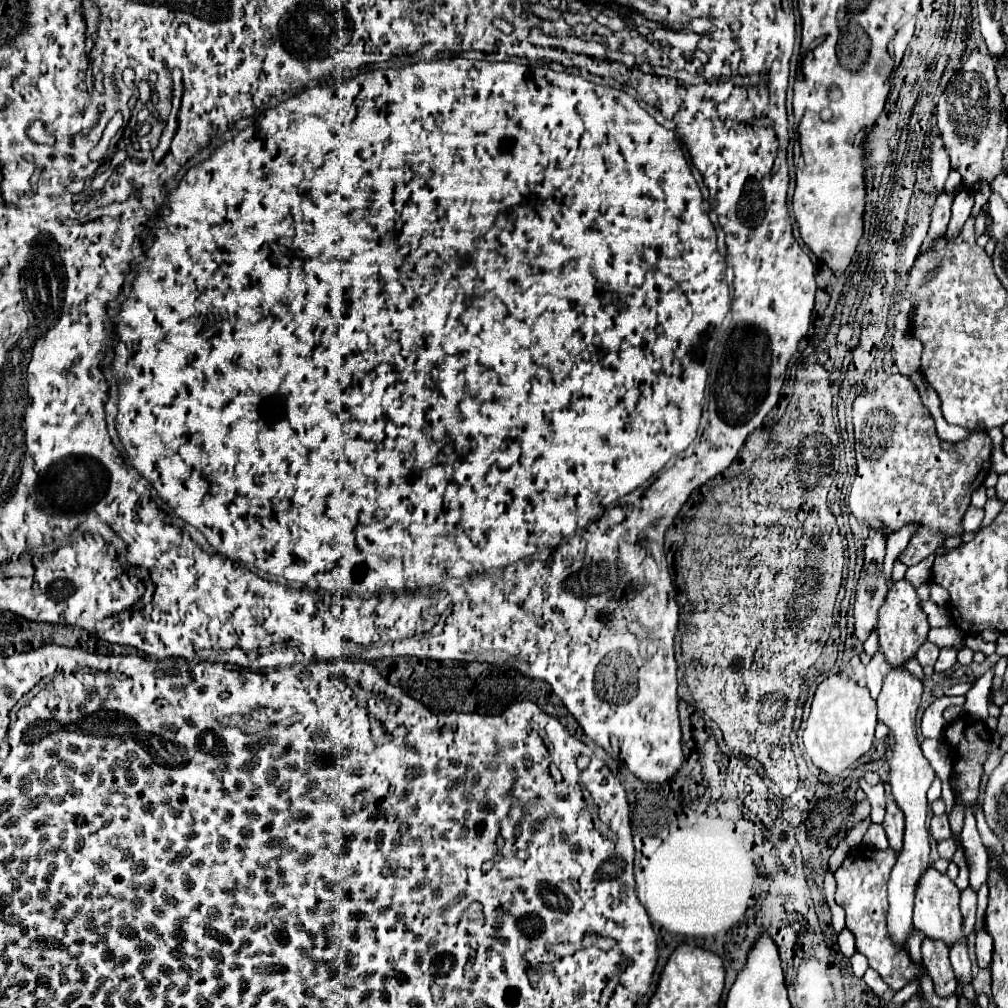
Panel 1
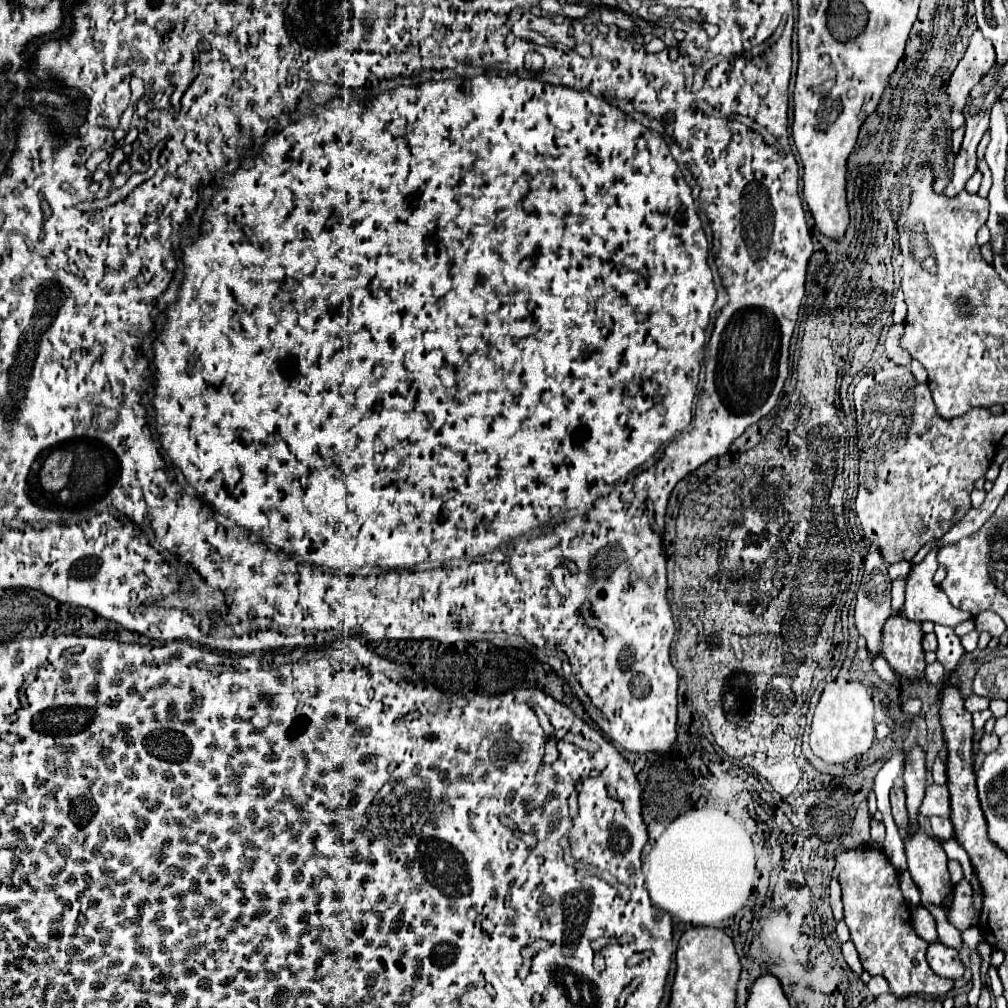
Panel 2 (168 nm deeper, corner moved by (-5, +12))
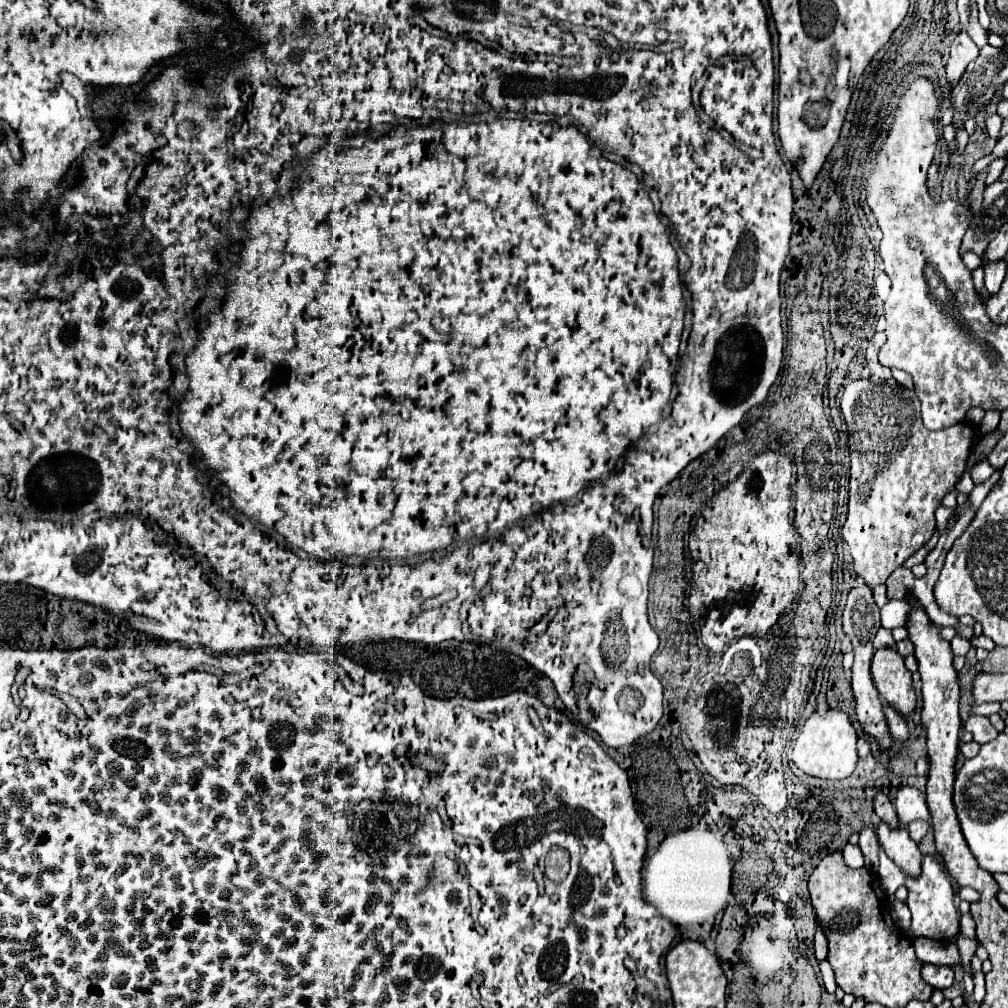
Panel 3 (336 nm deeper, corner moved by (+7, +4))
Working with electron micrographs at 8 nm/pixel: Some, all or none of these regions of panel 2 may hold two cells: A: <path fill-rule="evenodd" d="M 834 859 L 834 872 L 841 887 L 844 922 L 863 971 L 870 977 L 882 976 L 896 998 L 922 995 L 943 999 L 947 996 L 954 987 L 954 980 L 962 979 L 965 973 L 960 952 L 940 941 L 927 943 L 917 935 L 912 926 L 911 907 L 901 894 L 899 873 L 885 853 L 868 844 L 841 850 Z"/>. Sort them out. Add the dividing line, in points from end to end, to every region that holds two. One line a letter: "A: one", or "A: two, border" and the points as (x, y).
A: two, border (930, 943), (925, 952), (928, 965), (940, 976), (953, 980)

